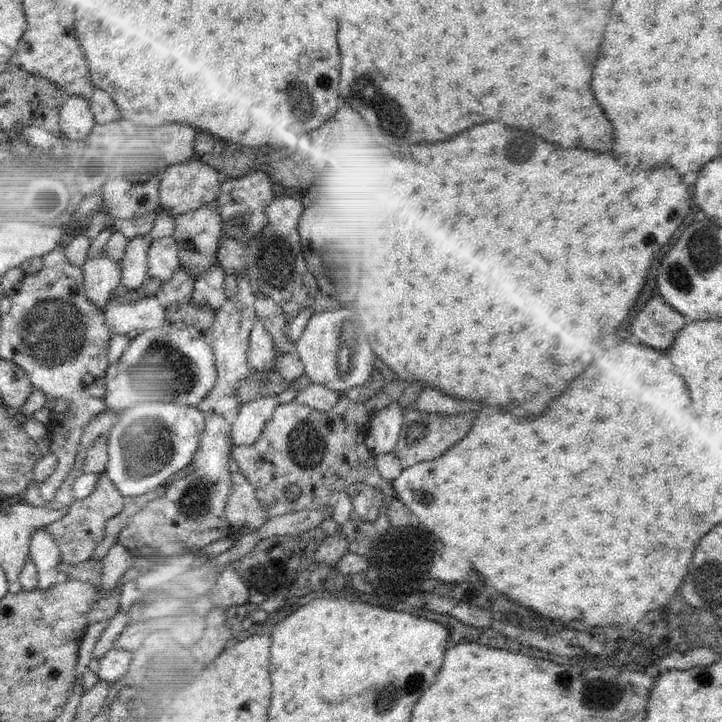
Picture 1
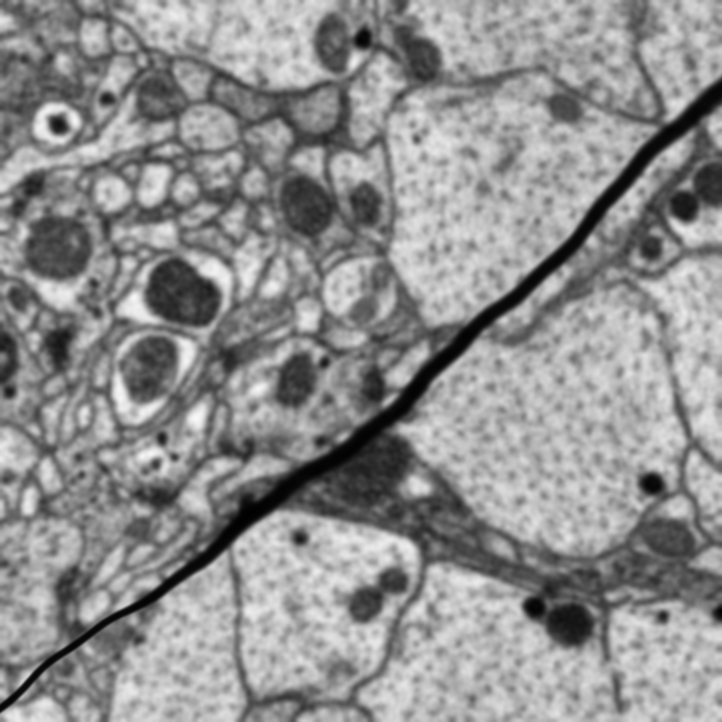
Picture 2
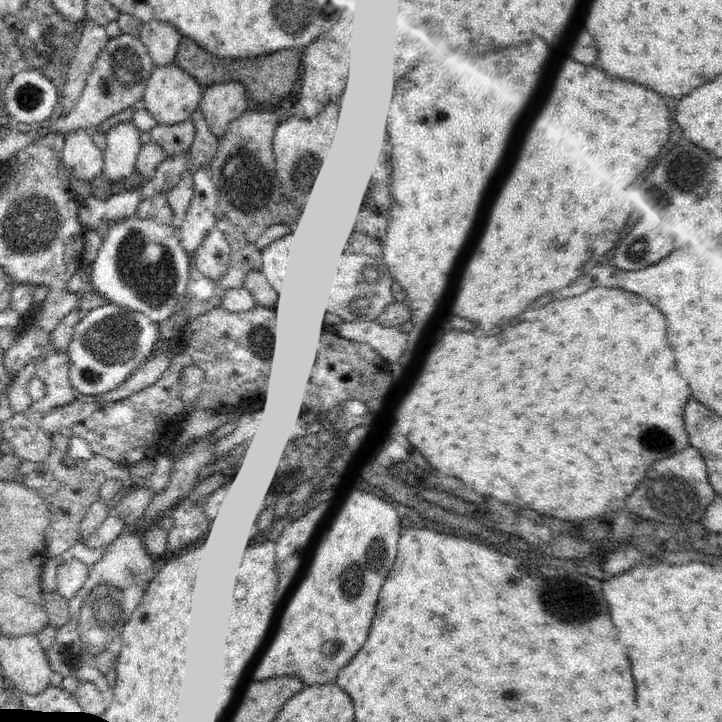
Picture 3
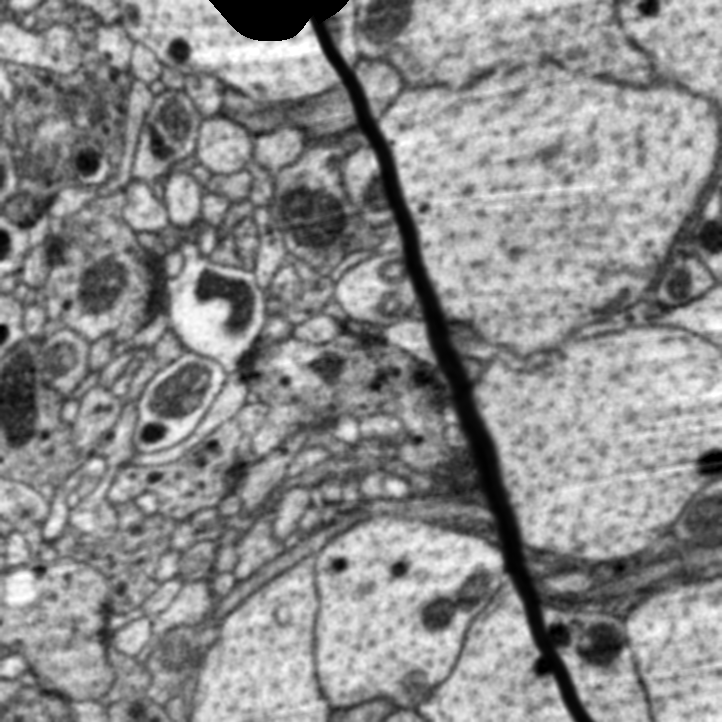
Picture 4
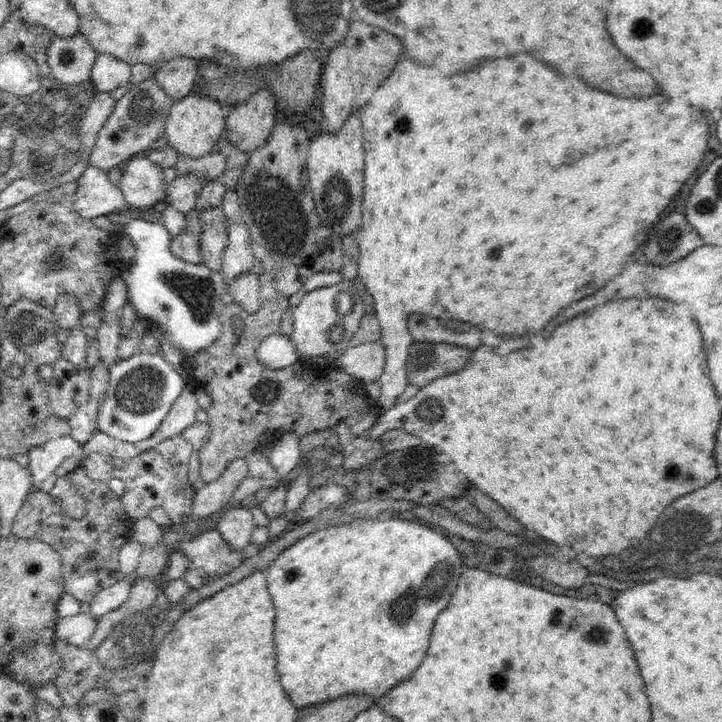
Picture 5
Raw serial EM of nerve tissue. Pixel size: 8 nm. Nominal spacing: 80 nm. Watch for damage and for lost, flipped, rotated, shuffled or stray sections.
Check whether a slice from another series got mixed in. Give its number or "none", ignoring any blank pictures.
none

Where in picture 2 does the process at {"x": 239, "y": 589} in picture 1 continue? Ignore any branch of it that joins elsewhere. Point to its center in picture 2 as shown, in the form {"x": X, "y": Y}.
{"x": 194, "y": 500}

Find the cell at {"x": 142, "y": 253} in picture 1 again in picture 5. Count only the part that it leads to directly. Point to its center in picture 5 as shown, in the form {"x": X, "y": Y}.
{"x": 141, "y": 184}

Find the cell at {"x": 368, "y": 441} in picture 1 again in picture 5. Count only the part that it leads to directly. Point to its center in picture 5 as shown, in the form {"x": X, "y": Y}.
{"x": 506, "y": 200}

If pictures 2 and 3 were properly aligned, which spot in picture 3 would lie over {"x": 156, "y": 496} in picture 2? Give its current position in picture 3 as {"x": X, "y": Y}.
{"x": 130, "y": 459}

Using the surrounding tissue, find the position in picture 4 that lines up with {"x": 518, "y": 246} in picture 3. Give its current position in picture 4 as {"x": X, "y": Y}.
{"x": 547, "y": 277}

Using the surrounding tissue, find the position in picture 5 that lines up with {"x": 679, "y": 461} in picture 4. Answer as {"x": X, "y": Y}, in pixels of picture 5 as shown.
{"x": 652, "y": 474}

